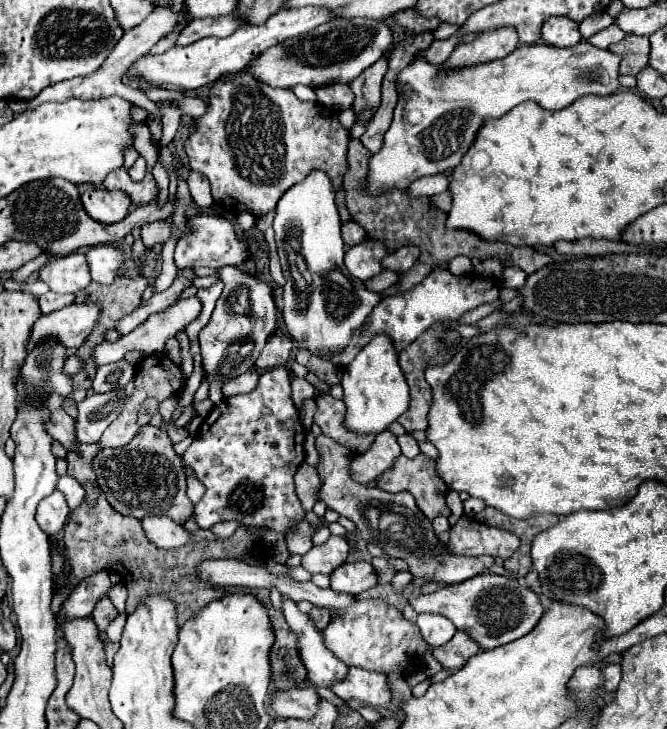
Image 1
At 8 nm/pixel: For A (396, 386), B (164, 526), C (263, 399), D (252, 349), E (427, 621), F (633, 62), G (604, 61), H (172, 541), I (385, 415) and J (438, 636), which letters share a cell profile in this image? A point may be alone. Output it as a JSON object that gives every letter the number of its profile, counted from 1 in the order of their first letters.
{"A":1,"B":2,"C":3,"D":4,"E":5,"F":6,"G":7,"H":2,"I":1,"J":5}

